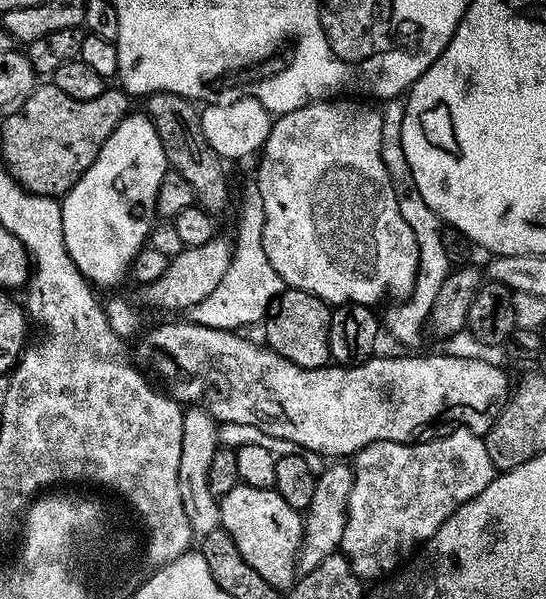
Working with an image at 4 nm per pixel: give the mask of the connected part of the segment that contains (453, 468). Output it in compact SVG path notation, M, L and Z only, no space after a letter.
M483 439L424 443L379 440L354 456L352 487L346 492L346 519L338 545L361 581L395 573L409 553L429 540L461 504L486 490L498 474Z

